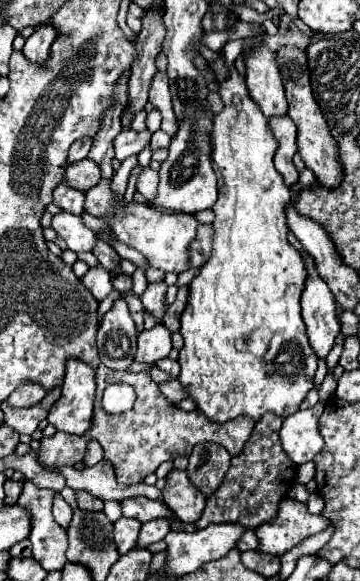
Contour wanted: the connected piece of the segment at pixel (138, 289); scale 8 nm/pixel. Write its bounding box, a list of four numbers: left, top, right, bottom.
[133,267,149,295]

